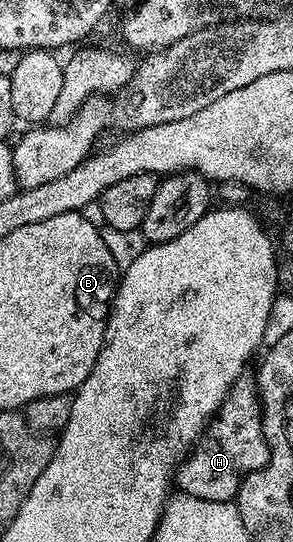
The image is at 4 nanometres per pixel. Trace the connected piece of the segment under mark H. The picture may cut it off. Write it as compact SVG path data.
M243 375L234 382L205 433L178 467L177 488L190 497L205 501L234 501L244 478L263 469L270 460L270 449L262 430L262 403L255 382L251 378L249 381L248 377Z

